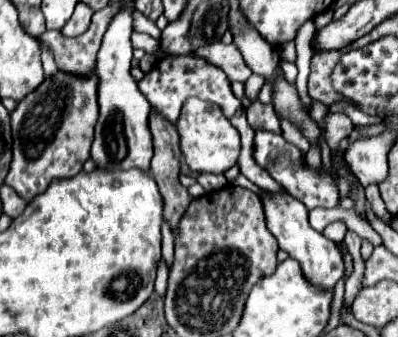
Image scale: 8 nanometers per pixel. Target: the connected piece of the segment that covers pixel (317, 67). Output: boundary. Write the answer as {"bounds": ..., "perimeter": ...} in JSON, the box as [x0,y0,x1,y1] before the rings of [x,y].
{"bounds":[309,54,345,106],"perimeter":[[[317,54],[311,60],[311,74],[309,74],[309,96],[313,100],[323,102],[325,106],[331,106],[339,100],[345,100],[333,86],[331,86],[331,72],[339,64],[339,58],[343,54]]]}

